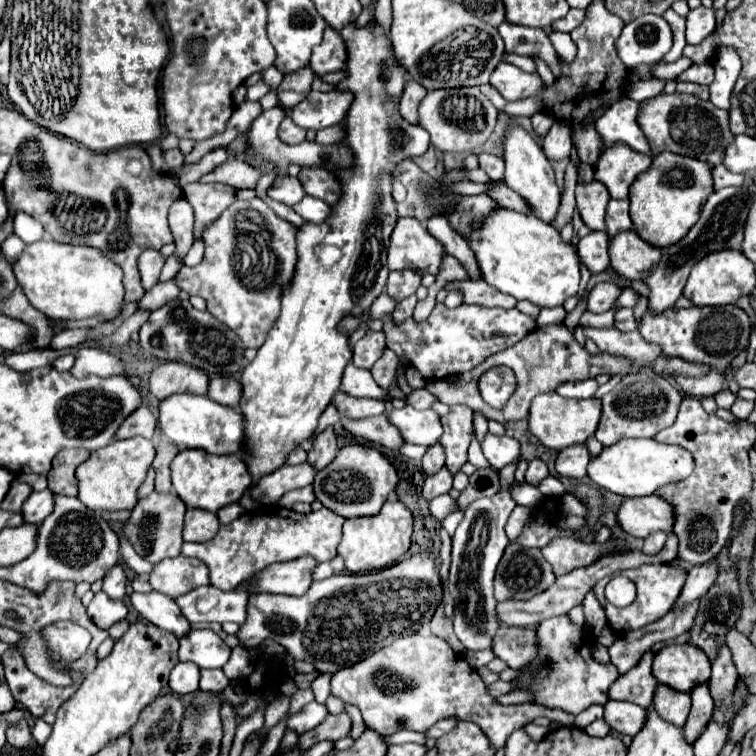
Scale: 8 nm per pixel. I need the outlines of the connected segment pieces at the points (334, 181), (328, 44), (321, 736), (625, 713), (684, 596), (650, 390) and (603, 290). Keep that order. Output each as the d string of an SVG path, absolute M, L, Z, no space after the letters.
M302 168L298 174L300 182L304 184L306 194L324 200L328 206L336 206L342 194L342 184L336 176L322 168Z
M326 28L320 48L316 48L316 52L312 54L310 68L318 78L322 78L330 72L344 70L346 60L348 60L348 48L344 44L344 38L340 36L340 32L332 32L332 28Z
M346 712L336 714L336 716L330 714L320 726L316 726L316 728L312 728L300 736L300 746L306 750L306 748L310 748L322 740L336 742L340 738L350 736L350 730L352 730L352 718Z
M608 700L604 704L606 712L604 718L610 724L612 730L618 730L620 734L628 734L628 736L636 736L636 732L640 732L640 728L644 728L646 724L646 710L632 704L632 702L616 702L616 700Z
M716 558L708 560L706 564L694 566L688 572L688 580L684 584L684 592L680 594L680 600L678 600L678 604L674 604L674 608L680 608L680 606L692 602L694 598L702 596L704 592L708 592L708 588L716 582L718 574L720 574L720 566L716 564Z
M626 374L620 384L602 398L602 418L596 430L596 440L600 440L604 446L612 446L622 438L654 438L660 430L674 424L680 402L680 390L660 374Z
M596 284L588 296L588 310L594 314L602 314L610 310L620 296L620 288L614 284Z

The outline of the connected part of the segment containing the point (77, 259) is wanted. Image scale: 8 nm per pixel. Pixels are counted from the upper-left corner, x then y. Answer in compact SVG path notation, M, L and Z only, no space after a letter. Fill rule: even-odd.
M38 240L36 244L28 244L18 256L14 274L30 304L52 320L78 322L100 316L104 322L110 322L122 314L122 268L118 268L98 248Z

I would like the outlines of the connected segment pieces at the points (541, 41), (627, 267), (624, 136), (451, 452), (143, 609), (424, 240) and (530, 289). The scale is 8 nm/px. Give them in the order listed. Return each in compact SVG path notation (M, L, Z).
M502 22L498 26L498 32L506 44L508 52L514 54L522 54L522 56L540 56L544 62L550 64L554 76L560 76L560 68L558 68L558 58L556 52L548 40L548 34L540 28L524 28L524 26L516 26L516 24L508 24Z
M634 230L620 232L610 238L608 244L610 266L624 278L640 280L652 272L656 260L660 260L660 248L644 242Z
M632 98L620 100L616 108L608 108L598 120L596 120L596 132L604 136L604 148L612 146L614 142L626 142L630 148L636 152L650 154L648 142L636 124L636 112L638 112L638 102Z
M452 408L450 414L442 418L444 434L438 442L446 452L446 468L452 476L468 462L468 446L474 432L472 418L474 414L470 408Z
M134 592L130 596L130 602L144 620L148 620L150 624L156 624L158 628L164 628L176 638L184 638L192 630L190 622L184 620L176 600L170 596L164 596L160 592L150 592L150 594Z
M398 218L388 248L390 270L410 268L420 274L438 274L442 254L442 244L416 218Z
M498 208L476 232L472 232L468 244L476 254L484 280L516 300L530 300L540 308L554 308L578 294L580 260L576 248L570 242L564 242L558 230L536 216Z

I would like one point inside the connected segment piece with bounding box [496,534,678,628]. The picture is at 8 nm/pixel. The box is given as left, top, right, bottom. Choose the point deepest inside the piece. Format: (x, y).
(568, 591)

